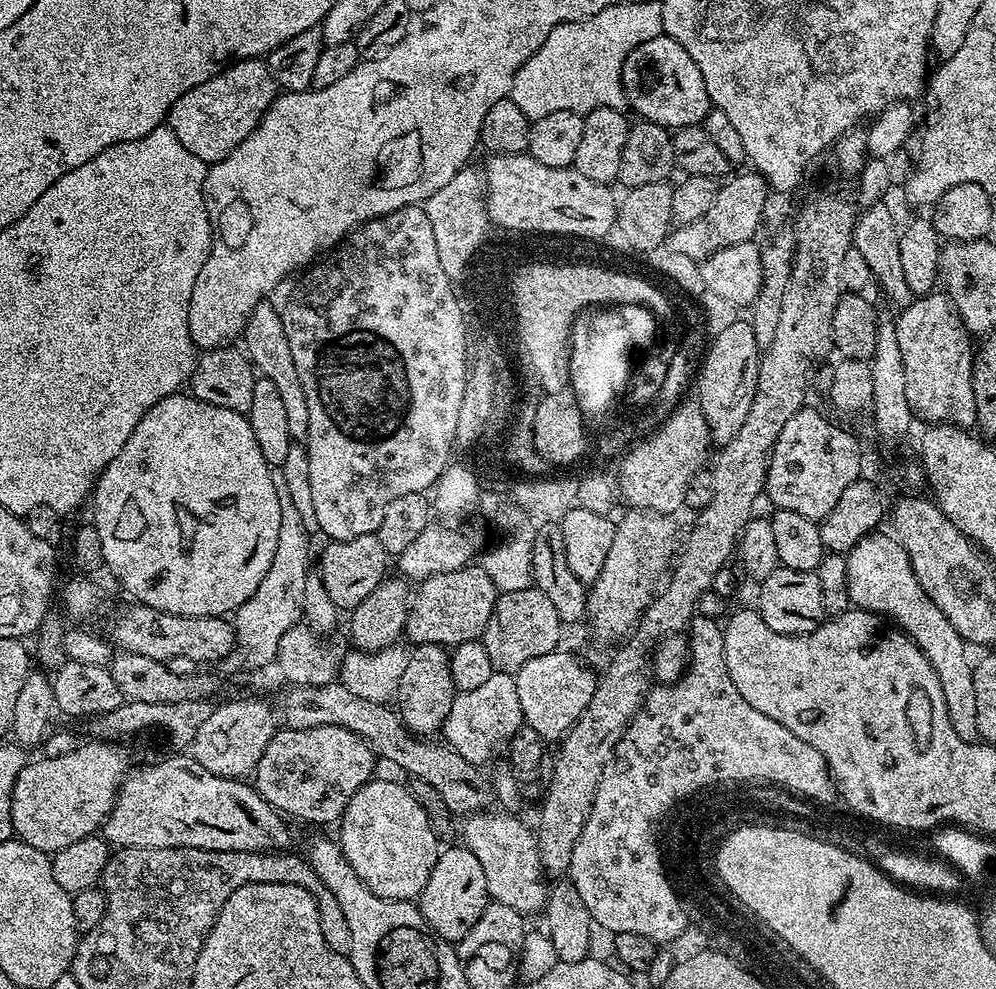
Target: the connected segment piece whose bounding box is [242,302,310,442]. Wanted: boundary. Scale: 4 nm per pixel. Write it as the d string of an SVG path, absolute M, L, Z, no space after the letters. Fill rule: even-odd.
M259 304L248 316L242 333L243 351L252 362L253 368L263 379L274 382L278 394L286 409L286 419L290 425L293 441L304 442L310 430L310 406L306 404L306 390L302 386L302 378L298 378L298 366L294 366L294 354L290 354L290 342L286 338L286 330L282 326L280 312L271 304Z

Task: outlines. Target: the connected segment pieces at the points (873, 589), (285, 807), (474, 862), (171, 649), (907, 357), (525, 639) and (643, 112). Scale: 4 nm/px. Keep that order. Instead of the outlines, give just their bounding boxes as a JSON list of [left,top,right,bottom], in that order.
[[847,532,979,743],[254,726,378,825],[418,846,490,942],[106,603,236,666],[894,290,976,430],[482,586,562,674],[620,34,710,130]]

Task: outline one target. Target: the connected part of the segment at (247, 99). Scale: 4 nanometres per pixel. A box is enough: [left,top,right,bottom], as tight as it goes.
[167,58,278,164]

